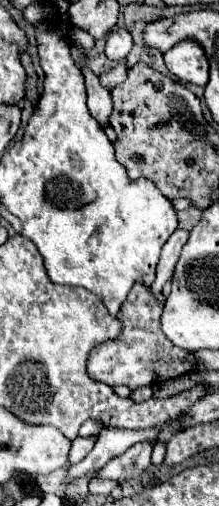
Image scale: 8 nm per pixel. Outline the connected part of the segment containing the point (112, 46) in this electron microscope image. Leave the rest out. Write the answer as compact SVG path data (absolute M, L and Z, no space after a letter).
M126 28L110 30L108 40L106 40L106 50L104 50L104 54L110 60L114 60L114 62L124 60L128 56L130 48L132 48L132 36L130 36L130 32Z

